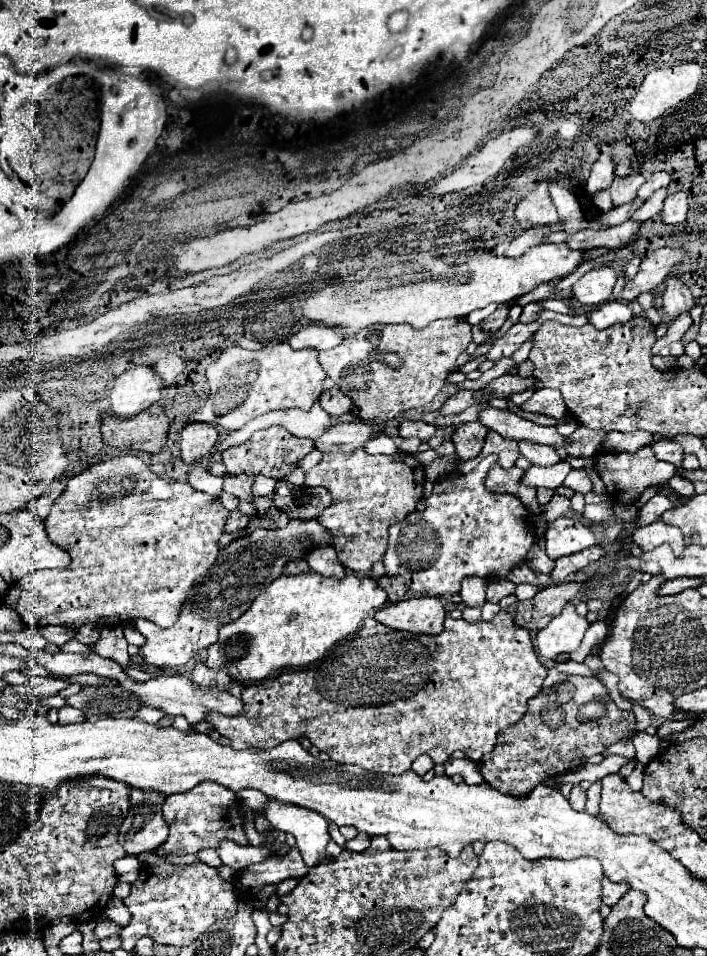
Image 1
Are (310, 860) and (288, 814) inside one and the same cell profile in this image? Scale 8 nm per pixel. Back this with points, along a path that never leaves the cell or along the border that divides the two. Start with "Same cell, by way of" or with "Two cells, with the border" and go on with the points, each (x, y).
Same cell, by way of (312, 837)

